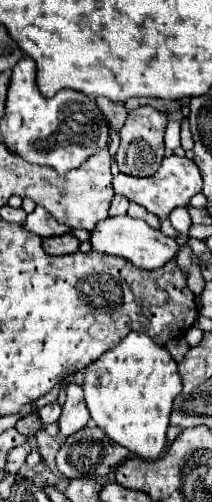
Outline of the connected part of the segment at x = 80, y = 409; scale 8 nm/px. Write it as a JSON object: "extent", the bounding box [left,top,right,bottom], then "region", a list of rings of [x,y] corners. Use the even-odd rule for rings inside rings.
{"extent":[58,381,90,437],"region":[[[70,381],[66,387],[66,393],[68,393],[68,397],[66,397],[66,403],[62,405],[62,415],[58,421],[62,437],[68,437],[68,435],[80,431],[90,421],[90,413],[84,403],[82,387],[78,383]]]}

